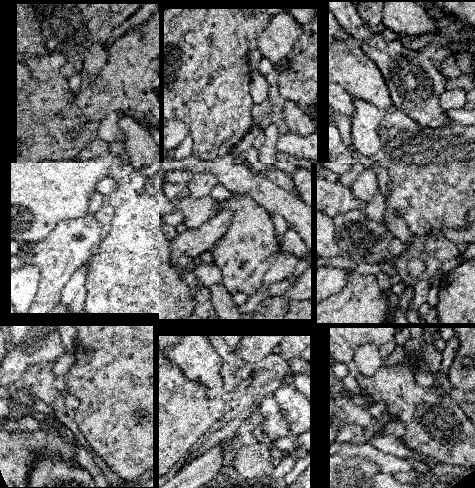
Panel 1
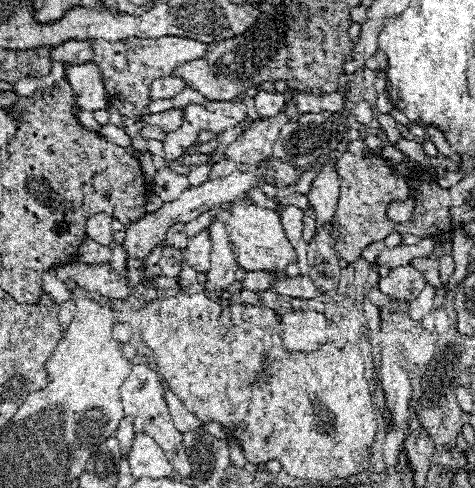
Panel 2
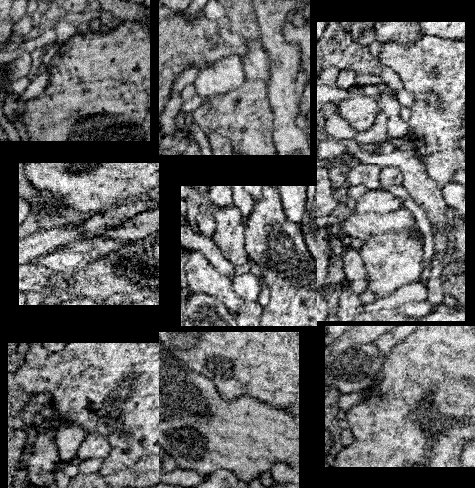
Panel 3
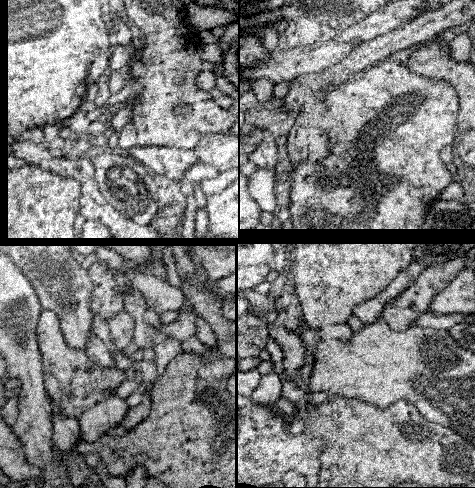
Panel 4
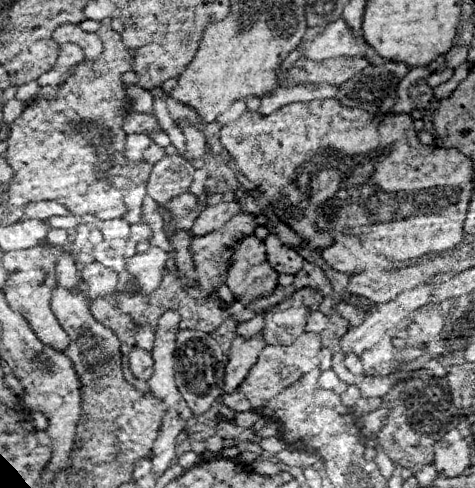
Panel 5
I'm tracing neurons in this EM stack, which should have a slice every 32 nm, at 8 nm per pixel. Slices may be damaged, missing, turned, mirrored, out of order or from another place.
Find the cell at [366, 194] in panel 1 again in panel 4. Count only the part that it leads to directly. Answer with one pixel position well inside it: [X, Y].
[93, 233]

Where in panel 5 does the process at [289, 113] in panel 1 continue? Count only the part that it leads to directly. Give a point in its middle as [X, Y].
[101, 282]

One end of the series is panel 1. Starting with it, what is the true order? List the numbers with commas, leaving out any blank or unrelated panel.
1, 2, 3, 4, 5

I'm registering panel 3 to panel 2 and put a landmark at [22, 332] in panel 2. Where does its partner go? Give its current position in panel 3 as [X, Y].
[274, 368]

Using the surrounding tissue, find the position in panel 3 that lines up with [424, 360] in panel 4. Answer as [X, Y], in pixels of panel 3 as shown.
[204, 439]

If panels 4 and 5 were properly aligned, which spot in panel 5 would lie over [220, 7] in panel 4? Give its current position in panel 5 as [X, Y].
[395, 414]

